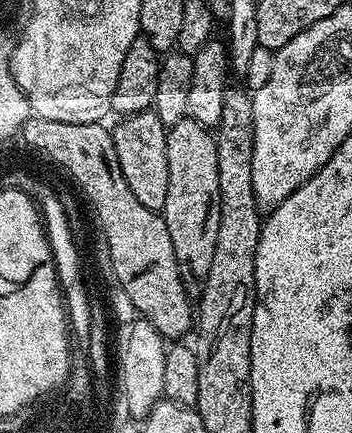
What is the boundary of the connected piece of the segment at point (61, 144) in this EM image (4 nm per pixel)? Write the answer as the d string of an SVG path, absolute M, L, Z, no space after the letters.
M31 117L23 125L22 142L48 151L76 175L98 207L93 219L103 230L115 283L128 294L134 310L148 319L164 340L182 340L179 338L193 327L193 299L182 283L166 223L160 212L141 205L133 189L129 189L125 173L121 173L121 161L117 161L114 134L103 126L102 122L70 123Z

